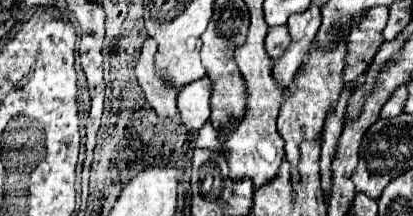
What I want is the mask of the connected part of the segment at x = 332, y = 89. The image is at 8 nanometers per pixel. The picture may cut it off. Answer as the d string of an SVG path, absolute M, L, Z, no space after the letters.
M341 43L335 51L309 51L299 75L295 77L293 87L289 87L289 99L281 105L277 127L279 135L285 141L285 157L291 163L291 181L299 179L299 143L315 141L323 129L323 123L329 111L337 105L337 99L345 87L343 81L343 67L345 67L345 43Z

